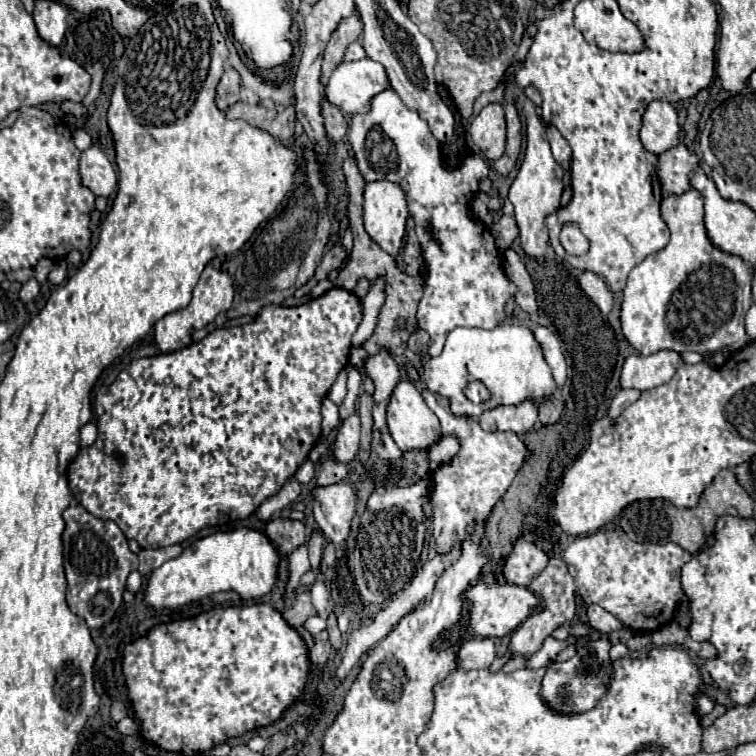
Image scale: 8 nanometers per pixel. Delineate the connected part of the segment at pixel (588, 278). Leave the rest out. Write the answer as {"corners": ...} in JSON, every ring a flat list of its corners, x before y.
{"corners":[[591,271,581,273,581,289,585,291,585,295,589,295,589,299,593,299,593,303,597,303,597,307,601,309,603,315,607,315,611,311,613,293,605,285,603,277,599,277,599,275,591,273]]}

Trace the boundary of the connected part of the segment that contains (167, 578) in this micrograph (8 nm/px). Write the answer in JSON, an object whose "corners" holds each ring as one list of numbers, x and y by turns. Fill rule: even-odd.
{"corners":[[253,529,215,533,191,543,179,557,151,573,145,589,145,605,151,609,181,607,219,591,235,591,241,599,257,599,271,591,277,577,279,557,271,541]]}

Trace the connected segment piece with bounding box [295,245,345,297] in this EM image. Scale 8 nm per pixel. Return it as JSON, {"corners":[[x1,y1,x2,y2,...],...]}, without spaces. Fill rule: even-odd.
{"corners":[[341,245,331,247,331,249,323,255,321,263,317,265,317,271,315,271,313,279,311,279,307,285,299,287,299,289,295,291,295,297,303,297,303,295,307,295,307,293,309,293,309,291,311,291,311,289,321,281,321,279,327,279,327,275,329,275,331,271,339,269,339,265,341,265,343,257,345,257,345,251,343,251,343,247,341,247]]}

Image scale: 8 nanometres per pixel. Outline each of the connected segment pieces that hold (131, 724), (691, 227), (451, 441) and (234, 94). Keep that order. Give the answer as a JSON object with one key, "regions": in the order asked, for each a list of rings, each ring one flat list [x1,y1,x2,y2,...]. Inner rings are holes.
{"regions":[[[125,717,117,723,117,729,125,736,135,736,139,734,139,725,133,718]],[[689,189,687,193,683,193,681,197,665,197,661,201,661,217,663,221,667,223,669,231,671,231,671,241,667,243,665,249,645,257,639,265,635,265,629,273,629,279,627,279,627,285,623,289,623,303,621,303,621,329,623,329,623,335,625,339,629,341,631,347,635,347,641,355,653,355,657,351,663,351,663,349,669,349,669,351,677,351,677,353,683,353,683,351,695,351,695,353,701,353,705,357,705,361,713,359,717,353,723,353,723,357,729,357,733,351,739,351,741,347,745,347,751,339,745,331,745,311,749,311,751,307,751,273,749,273,749,267,743,263,743,259,735,257,735,255,727,255,723,251,719,251,717,247,711,245,711,241,707,239,707,233,705,233,705,225,703,225,703,201,699,197,699,193,695,189]],[[443,437,429,449,429,459,431,462,440,465,450,461,458,451,459,441,455,437]],[[225,67,225,73,219,81,219,87,217,87,217,97,215,97,215,103,221,111,227,111,229,105,237,103,239,101,239,73,233,69,233,67]]]}

